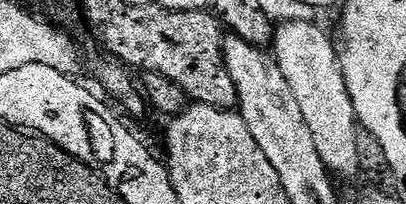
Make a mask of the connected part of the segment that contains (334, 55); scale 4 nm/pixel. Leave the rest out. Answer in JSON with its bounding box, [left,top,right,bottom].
[273,21,360,178]

